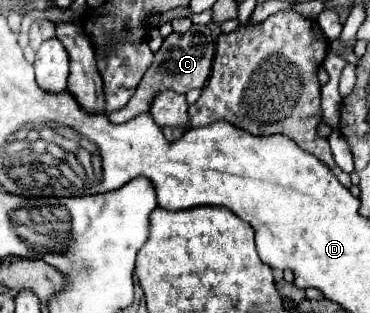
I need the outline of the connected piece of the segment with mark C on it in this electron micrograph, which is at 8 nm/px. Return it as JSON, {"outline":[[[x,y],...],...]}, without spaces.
{"outline":[[[192,25],[188,33],[182,35],[168,35],[162,43],[162,47],[154,53],[154,61],[148,67],[148,71],[144,73],[142,83],[136,87],[136,93],[132,95],[132,99],[114,113],[106,113],[110,123],[124,123],[126,119],[134,119],[140,113],[148,113],[154,95],[160,93],[160,89],[170,89],[176,93],[188,93],[190,89],[202,89],[204,83],[210,77],[210,69],[212,69],[212,59],[214,59],[214,39],[212,33],[206,25]]]}

